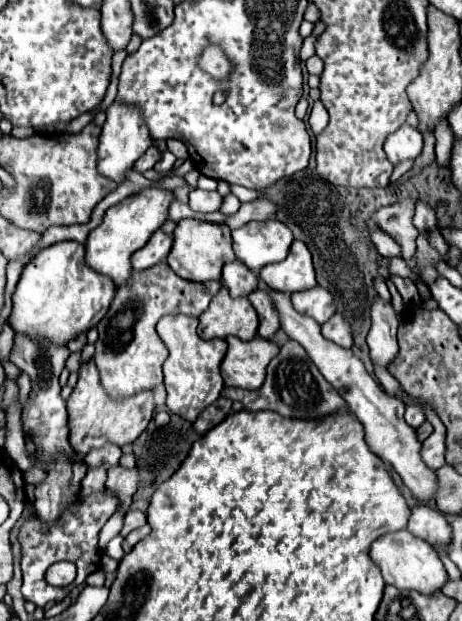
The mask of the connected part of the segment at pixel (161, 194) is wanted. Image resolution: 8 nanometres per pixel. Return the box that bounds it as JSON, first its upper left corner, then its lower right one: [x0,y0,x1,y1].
[85,187,175,287]

